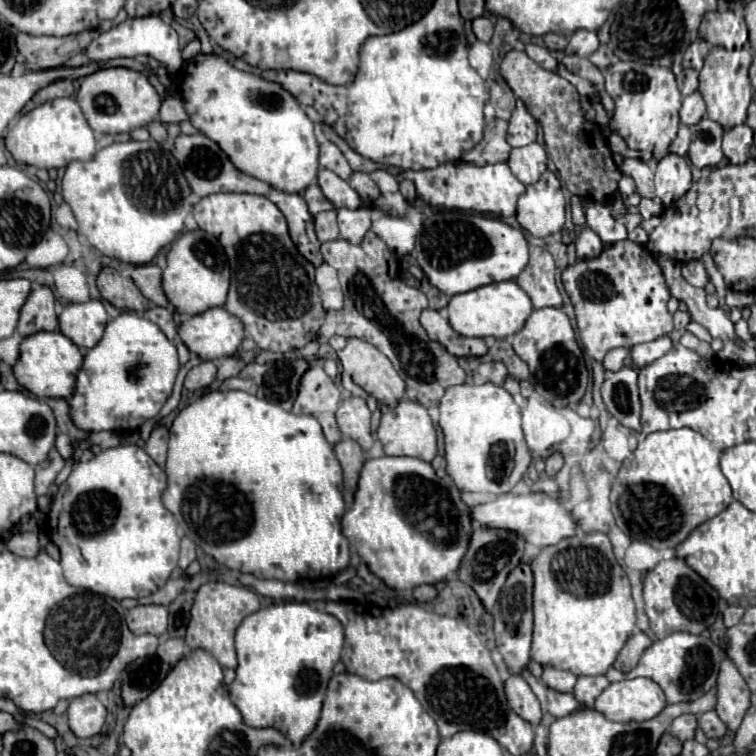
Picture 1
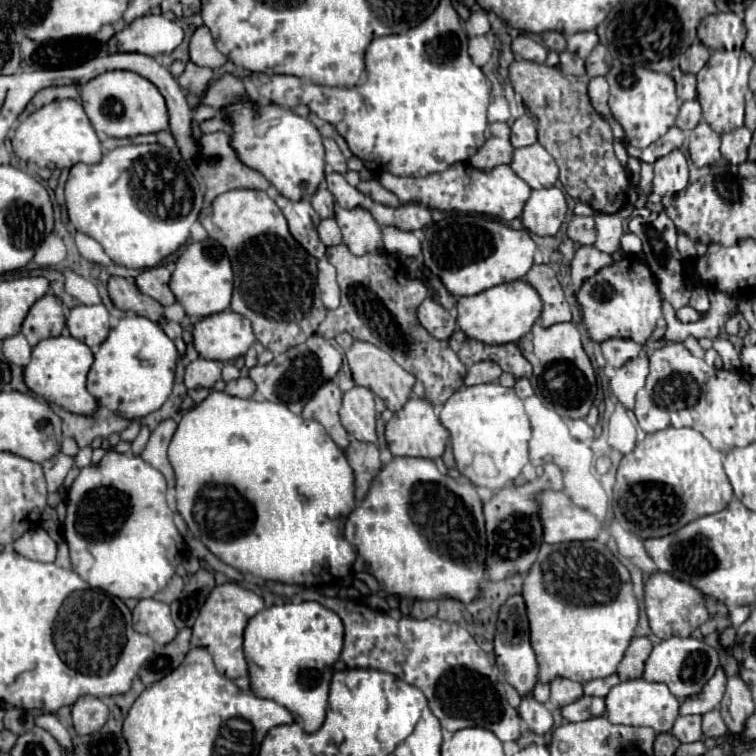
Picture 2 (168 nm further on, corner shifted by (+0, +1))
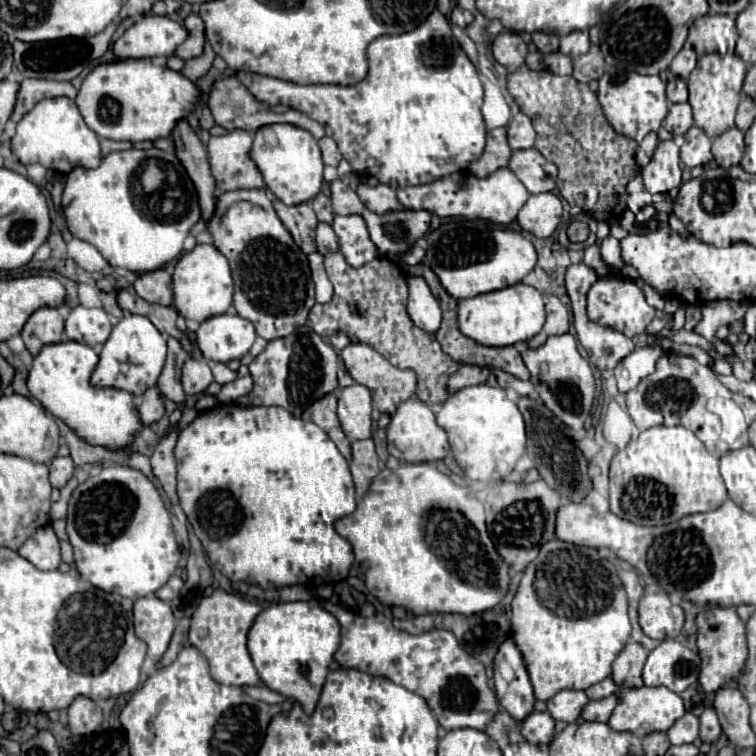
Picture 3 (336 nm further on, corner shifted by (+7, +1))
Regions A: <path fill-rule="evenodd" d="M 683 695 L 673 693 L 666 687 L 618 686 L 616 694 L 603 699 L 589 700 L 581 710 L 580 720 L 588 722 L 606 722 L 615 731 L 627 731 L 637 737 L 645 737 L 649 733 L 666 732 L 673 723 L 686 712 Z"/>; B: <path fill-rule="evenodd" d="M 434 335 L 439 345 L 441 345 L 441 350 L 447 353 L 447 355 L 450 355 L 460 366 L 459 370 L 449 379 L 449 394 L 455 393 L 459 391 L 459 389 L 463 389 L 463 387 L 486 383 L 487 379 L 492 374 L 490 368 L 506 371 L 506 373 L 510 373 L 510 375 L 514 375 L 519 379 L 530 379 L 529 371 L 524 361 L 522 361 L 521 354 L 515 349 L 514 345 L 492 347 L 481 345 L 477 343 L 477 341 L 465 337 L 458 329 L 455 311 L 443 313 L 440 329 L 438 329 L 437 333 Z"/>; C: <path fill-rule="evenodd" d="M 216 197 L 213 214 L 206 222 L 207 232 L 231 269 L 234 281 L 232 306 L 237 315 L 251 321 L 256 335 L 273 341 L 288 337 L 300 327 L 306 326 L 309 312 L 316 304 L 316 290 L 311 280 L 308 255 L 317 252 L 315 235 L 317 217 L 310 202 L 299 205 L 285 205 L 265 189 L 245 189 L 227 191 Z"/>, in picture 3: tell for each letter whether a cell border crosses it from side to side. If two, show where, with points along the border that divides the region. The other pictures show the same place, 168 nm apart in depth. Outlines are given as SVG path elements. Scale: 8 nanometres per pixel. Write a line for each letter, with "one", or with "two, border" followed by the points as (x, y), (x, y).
A: two, border (616, 694), (617, 702), (607, 721)
B: two, border (460, 366), (462, 364), (477, 364), (489, 368)
C: two, border (270, 195), (269, 200), (280, 222), (290, 234), (292, 240), (307, 256)

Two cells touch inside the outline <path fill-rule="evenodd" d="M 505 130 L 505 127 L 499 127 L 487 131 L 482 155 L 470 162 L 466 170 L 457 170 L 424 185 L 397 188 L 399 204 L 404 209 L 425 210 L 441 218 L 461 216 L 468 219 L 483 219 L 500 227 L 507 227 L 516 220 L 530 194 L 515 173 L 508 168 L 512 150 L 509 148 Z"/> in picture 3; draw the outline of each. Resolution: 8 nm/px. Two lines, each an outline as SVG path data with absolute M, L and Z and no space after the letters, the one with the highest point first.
M505 127L491 129L486 133L486 145L482 155L477 160L470 162L467 170L480 178L488 177L489 174L506 167L512 150L509 148L507 131Z
M508 166L497 169L485 178L477 177L467 169L457 170L424 185L396 189L397 200L404 209L425 210L441 218L461 216L468 219L483 219L500 227L507 227L516 220L529 195L525 185L521 184Z

